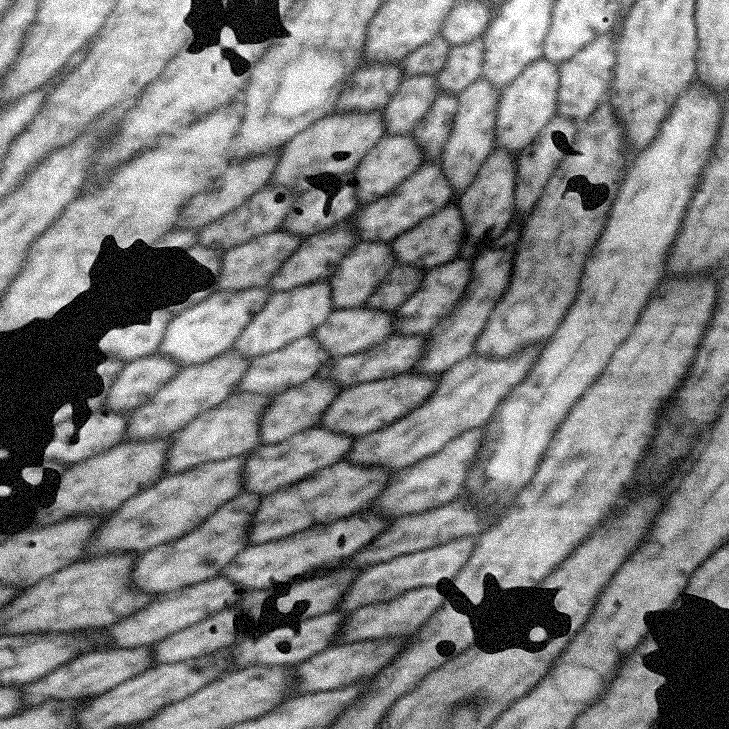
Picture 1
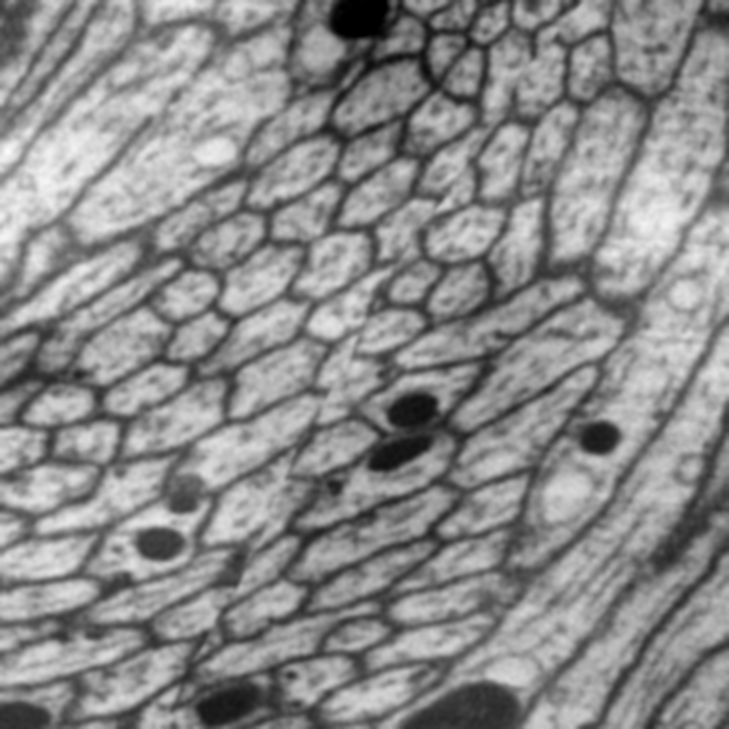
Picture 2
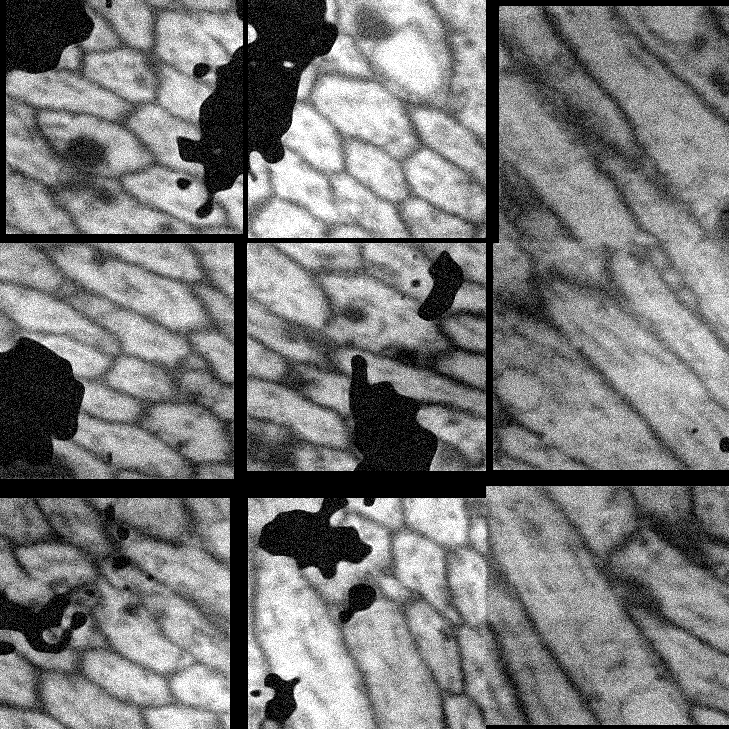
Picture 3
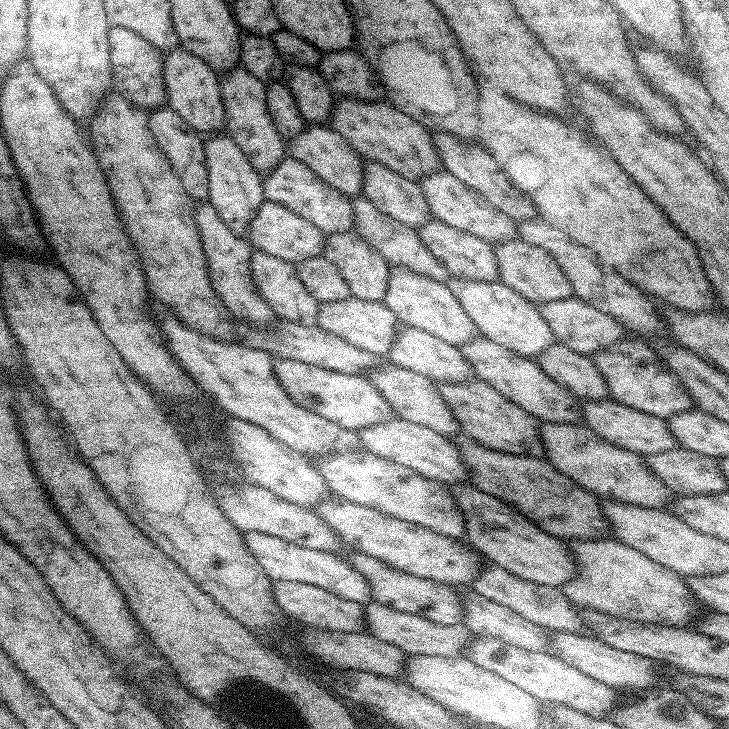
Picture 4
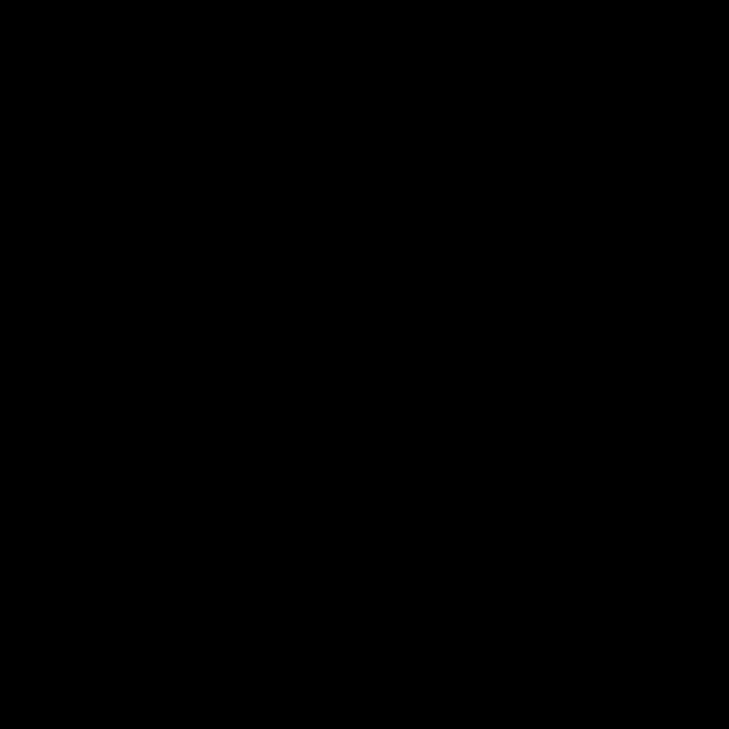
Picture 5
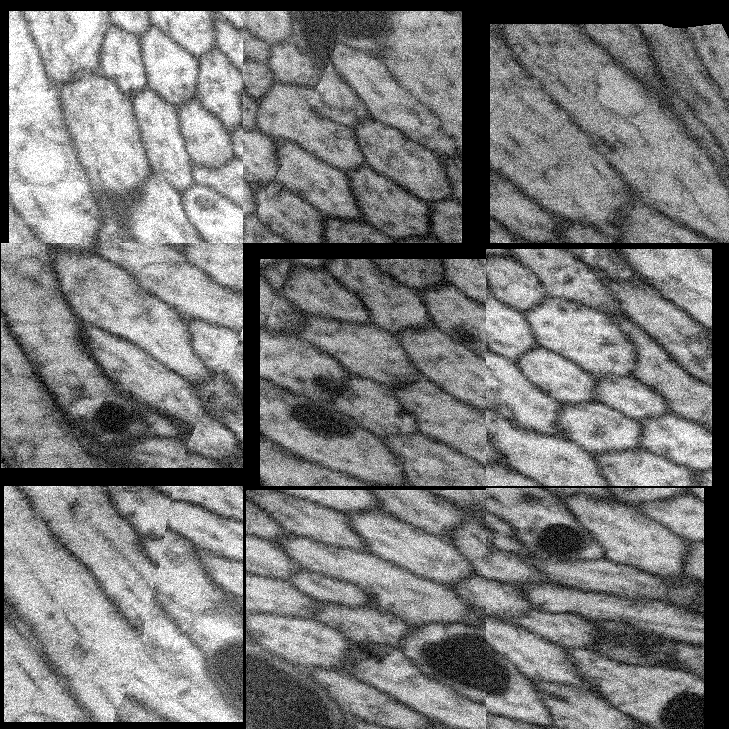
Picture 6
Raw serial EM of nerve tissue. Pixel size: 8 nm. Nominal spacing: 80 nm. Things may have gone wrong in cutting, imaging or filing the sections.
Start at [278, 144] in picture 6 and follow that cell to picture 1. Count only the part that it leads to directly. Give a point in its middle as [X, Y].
[315, 211]

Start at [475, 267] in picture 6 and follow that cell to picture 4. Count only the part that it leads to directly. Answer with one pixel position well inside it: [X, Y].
[506, 317]

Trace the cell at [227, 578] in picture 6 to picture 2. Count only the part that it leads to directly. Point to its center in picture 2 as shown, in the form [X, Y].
[424, 645]

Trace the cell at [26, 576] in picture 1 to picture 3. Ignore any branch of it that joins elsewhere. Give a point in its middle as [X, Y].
[402, 267]

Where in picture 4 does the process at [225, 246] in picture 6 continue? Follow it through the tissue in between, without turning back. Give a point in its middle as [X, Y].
[279, 284]

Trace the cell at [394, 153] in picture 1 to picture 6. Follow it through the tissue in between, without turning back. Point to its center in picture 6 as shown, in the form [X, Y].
[252, 155]

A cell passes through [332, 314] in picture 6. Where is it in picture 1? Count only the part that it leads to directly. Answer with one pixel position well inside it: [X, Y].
[346, 332]

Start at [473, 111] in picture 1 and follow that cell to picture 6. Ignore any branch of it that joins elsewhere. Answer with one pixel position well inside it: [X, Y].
[220, 89]

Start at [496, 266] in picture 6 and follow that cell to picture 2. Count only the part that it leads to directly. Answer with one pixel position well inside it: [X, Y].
[191, 294]

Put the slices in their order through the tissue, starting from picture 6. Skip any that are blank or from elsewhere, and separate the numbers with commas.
6, 2, 3, 4, 1

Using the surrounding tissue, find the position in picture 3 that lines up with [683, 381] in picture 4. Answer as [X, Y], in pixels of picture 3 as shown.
[171, 628]

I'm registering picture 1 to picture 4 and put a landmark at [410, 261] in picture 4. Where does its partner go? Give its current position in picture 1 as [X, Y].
[318, 261]

